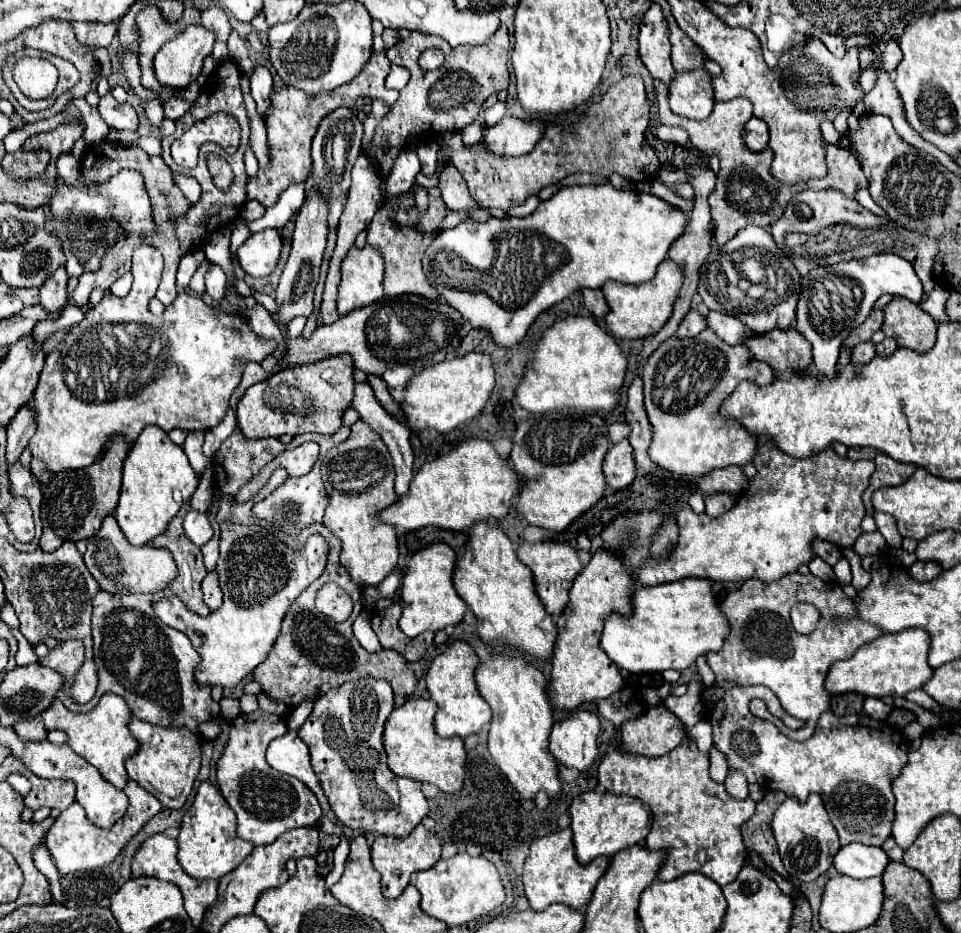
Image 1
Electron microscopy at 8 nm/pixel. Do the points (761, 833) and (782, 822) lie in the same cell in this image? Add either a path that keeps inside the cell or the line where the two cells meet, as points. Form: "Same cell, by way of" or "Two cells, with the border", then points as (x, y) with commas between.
Two cells, with the border (788, 797), (775, 810), (771, 826), (783, 866), (790, 874), (791, 879)

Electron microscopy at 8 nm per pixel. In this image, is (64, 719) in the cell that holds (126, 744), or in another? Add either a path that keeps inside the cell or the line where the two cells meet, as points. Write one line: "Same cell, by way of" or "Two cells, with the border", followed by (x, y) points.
Same cell, by way of (96, 728)

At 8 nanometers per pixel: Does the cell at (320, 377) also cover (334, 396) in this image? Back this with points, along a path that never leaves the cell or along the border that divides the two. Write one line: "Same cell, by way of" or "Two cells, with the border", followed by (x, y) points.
Same cell, by way of (326, 388)

